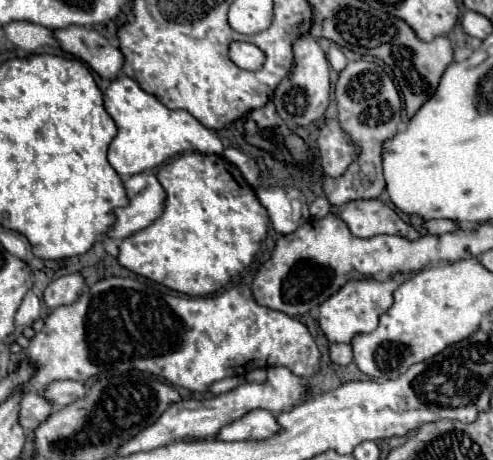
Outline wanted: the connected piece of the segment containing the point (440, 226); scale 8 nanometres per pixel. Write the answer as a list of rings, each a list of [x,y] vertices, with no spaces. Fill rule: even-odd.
[[[425,220],[421,224],[429,234],[445,234],[445,232],[453,232],[459,226],[455,226],[451,220]]]

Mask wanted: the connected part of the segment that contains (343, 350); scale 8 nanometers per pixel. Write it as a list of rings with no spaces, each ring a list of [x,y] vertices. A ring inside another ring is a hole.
[[[329,344],[329,358],[331,362],[339,364],[339,366],[347,366],[349,362],[353,362],[351,356],[351,346],[349,344]]]

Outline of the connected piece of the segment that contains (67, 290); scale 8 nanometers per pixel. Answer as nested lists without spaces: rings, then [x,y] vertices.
[[[79,272],[61,276],[61,278],[57,278],[55,282],[51,282],[45,288],[43,300],[45,300],[45,304],[49,308],[73,304],[73,302],[77,302],[77,298],[79,298],[79,294],[83,290],[83,284],[85,284],[85,278]]]

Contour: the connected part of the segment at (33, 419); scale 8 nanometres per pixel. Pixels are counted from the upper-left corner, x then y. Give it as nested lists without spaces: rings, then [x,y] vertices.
[[[27,392],[21,400],[21,412],[19,412],[19,422],[23,424],[25,430],[35,430],[41,422],[49,418],[53,412],[53,404],[37,392]]]

